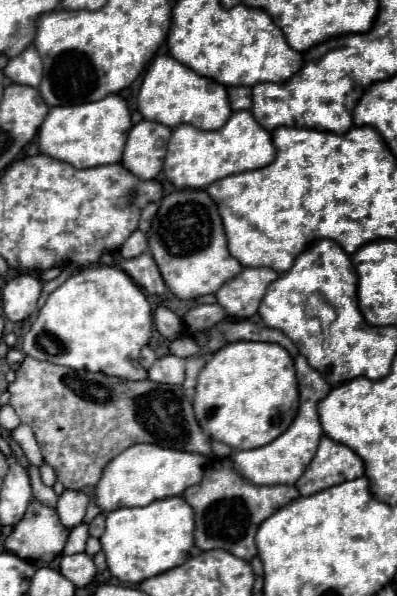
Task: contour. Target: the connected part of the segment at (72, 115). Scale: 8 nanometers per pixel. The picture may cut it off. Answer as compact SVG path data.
M112 94L98 102L78 106L54 106L38 130L38 150L74 168L94 168L102 164L120 162L122 150L132 128L126 102Z

